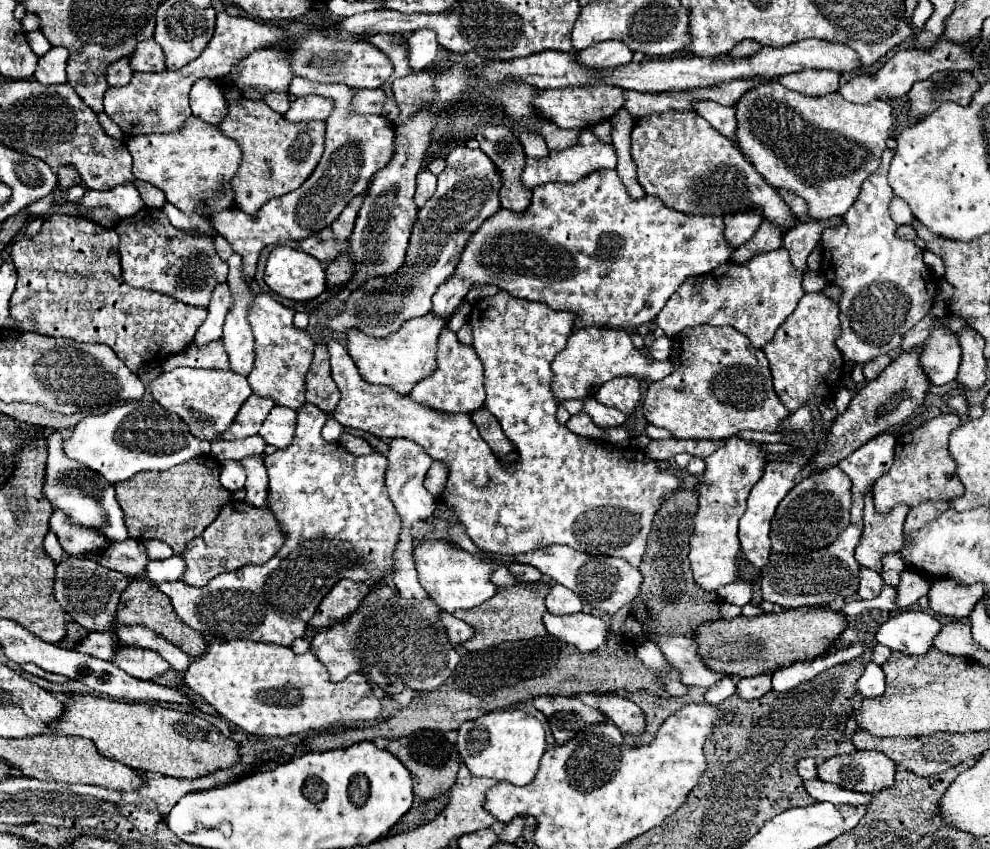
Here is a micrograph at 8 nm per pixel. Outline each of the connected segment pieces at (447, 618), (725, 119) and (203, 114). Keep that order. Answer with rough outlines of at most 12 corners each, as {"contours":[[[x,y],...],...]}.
{"contours":[[[442,612],[452,646],[460,646],[474,636],[464,620]],[[714,102],[694,104],[714,130],[736,144],[736,112]],[[208,78],[194,82],[194,116],[218,126],[228,114],[220,86]]]}

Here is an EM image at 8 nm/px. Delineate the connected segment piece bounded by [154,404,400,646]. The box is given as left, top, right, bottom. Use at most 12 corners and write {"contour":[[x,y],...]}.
{"contour":[[296,410],[264,456],[286,544],[154,584],[212,640],[292,646],[332,586],[392,574],[386,460]]}

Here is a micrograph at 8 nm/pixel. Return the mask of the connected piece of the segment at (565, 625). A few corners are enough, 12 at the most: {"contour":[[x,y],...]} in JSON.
{"contour":[[544,614],[548,634],[592,652],[606,642],[606,622],[592,614]]}

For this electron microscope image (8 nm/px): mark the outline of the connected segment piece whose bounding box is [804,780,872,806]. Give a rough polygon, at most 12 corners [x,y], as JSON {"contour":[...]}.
{"contour":[[806,780],[818,802],[868,806],[872,794],[850,792],[822,780]]}

